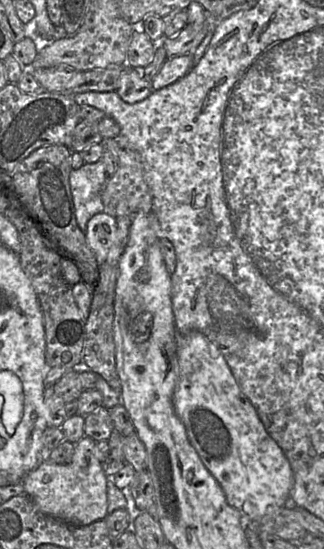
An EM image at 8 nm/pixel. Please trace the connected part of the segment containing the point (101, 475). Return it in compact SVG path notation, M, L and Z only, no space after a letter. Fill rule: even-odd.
M84 436L75 444L73 458L69 464L54 464L43 458L34 470L25 475L22 486L24 494L45 514L73 525L87 526L105 519L108 515L107 482L103 463L96 455L96 442Z

